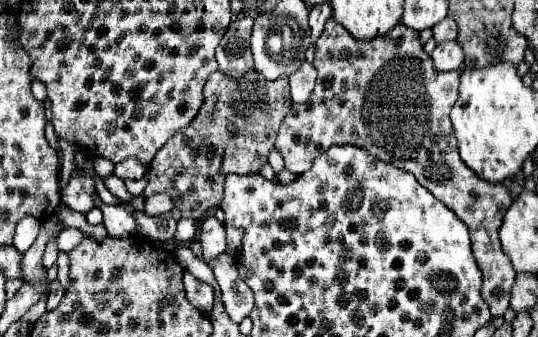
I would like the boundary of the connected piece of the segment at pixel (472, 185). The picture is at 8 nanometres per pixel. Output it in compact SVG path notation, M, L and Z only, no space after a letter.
M329 18L323 34L315 44L313 66L317 70L317 84L315 90L311 92L311 98L303 104L291 106L275 140L275 148L285 158L285 168L291 170L293 174L303 174L305 170L311 168L313 160L331 146L353 144L365 148L369 154L373 154L383 162L389 162L397 168L411 172L421 186L425 186L437 200L449 206L455 212L455 216L463 220L465 226L469 228L473 256L477 260L479 270L483 272L481 296L489 304L491 318L503 316L505 310L509 310L509 290L513 288L517 272L513 270L509 258L501 250L499 228L513 200L503 184L489 184L477 178L465 166L465 162L461 162L457 154L457 140L453 134L449 112L459 96L459 72L443 74L435 70L431 56L423 52L423 44L419 42L419 32L409 30L403 24L397 24L393 30L389 30L387 36L363 42L349 38L345 28L339 26L333 18Z

